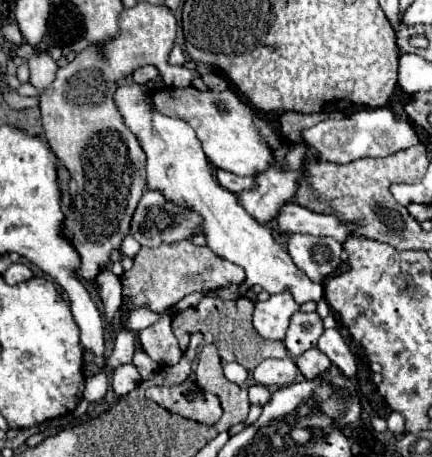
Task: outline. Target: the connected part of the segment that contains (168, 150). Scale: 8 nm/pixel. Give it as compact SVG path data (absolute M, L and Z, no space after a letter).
M123 85L115 93L115 103L119 113L125 119L125 125L139 137L141 147L147 155L147 185L149 189L159 189L167 199L179 203L181 207L189 207L203 215L203 233L209 249L243 267L247 273L247 285L261 285L269 295L289 291L295 303L303 305L307 301L319 303L323 299L323 283L311 281L299 267L295 267L291 255L279 245L271 229L259 225L247 211L237 203L235 195L223 189L211 171L207 157L203 155L201 143L195 137L195 131L181 119L163 117L147 103L149 89L145 85Z

